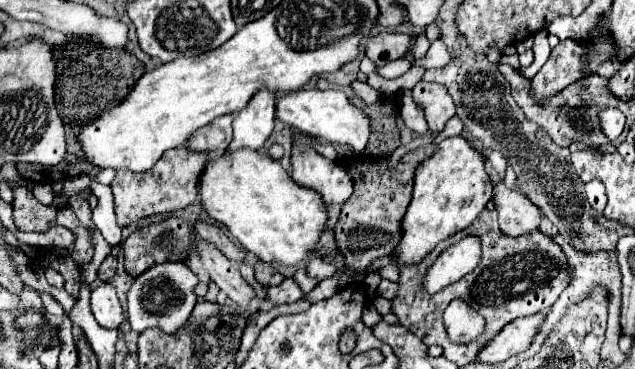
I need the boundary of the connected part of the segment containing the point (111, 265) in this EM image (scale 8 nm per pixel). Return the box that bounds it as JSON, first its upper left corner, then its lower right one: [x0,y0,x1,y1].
[98,255,117,282]

